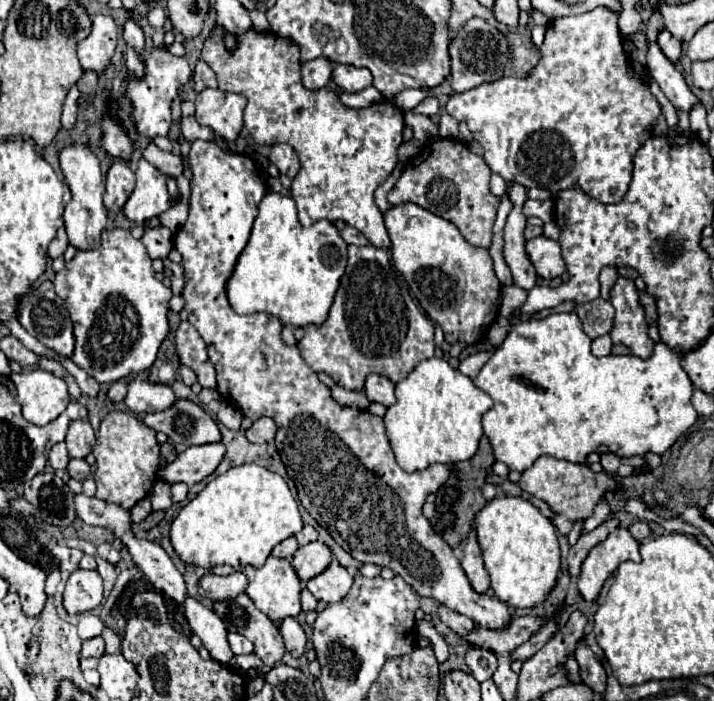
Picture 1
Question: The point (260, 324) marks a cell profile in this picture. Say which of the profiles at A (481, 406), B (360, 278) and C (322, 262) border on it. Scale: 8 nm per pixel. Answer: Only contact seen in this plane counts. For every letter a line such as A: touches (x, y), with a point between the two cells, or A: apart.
A: touches (396, 459)
B: touches (305, 360)
C: touches (234, 266)

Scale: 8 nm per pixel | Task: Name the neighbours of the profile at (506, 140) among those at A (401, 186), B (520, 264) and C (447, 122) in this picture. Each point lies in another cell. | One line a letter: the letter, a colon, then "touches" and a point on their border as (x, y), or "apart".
A: touches (486, 163)
B: touches (519, 184)
C: touches (452, 116)

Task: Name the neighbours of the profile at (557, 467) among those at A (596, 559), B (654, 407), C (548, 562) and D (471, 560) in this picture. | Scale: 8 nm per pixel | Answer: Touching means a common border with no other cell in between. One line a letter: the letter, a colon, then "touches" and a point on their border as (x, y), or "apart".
A: apart
B: touches (554, 458)
C: touches (555, 528)
D: apart

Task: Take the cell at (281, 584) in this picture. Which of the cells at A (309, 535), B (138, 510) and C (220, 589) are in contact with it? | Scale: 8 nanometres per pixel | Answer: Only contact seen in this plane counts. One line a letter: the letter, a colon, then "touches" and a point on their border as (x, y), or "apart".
A: apart
B: apart
C: touches (247, 578)

